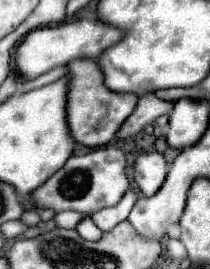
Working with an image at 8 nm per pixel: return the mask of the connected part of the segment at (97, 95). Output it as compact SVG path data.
M74 60L68 64L68 104L66 104L66 118L70 136L76 144L96 148L108 144L118 126L132 114L138 96L120 96L110 92L102 82L102 72L98 70L98 64L94 60Z

